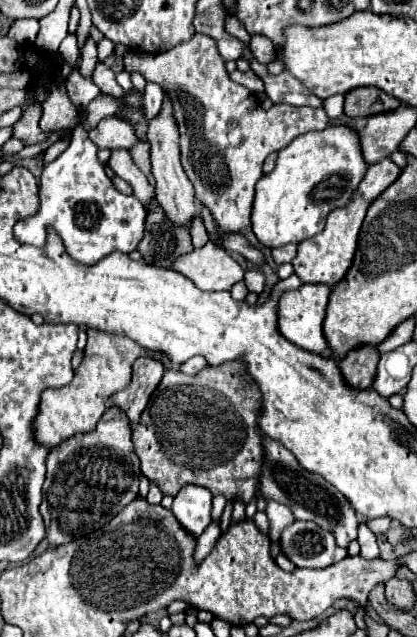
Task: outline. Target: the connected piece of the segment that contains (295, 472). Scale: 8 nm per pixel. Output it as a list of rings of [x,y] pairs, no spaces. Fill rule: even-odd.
[[[263,436],[263,448],[265,458],[259,474],[259,494],[263,498],[271,498],[275,502],[289,506],[295,514],[295,520],[313,520],[323,530],[333,530],[337,544],[341,548],[347,548],[349,542],[357,538],[357,526],[359,526],[359,518],[351,508],[349,500],[339,490],[335,490],[335,486],[331,486],[325,478],[301,468],[295,456],[283,444]]]

